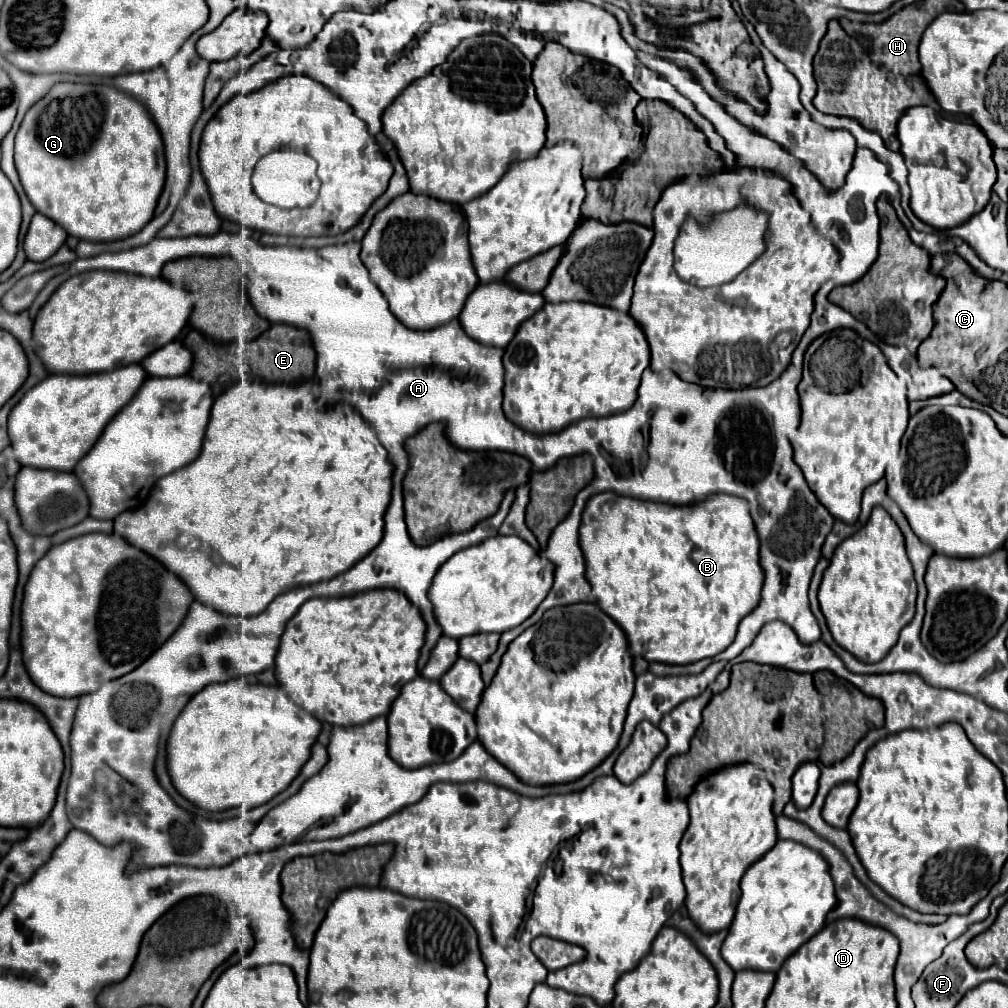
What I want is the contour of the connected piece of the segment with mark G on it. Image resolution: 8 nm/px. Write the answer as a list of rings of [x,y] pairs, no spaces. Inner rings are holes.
[[[56,83],[28,109],[16,133],[14,161],[36,211],[86,241],[116,241],[140,231],[152,219],[166,179],[164,143],[154,119],[140,101],[110,85]]]

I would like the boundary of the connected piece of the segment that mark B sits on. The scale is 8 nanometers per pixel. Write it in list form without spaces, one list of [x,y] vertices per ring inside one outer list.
[[[612,491],[598,493],[588,501],[588,507],[584,509],[582,525],[580,525],[580,543],[586,557],[586,579],[592,585],[598,605],[624,629],[630,643],[630,651],[634,655],[642,655],[648,661],[686,665],[686,663],[694,663],[694,661],[722,653],[734,641],[738,623],[760,603],[760,589],[764,583],[764,569],[760,565],[760,539],[758,539],[754,521],[750,517],[748,501],[742,497],[716,493],[716,495],[702,497],[692,505],[670,505],[670,503],[654,503],[654,501],[624,497]]]

